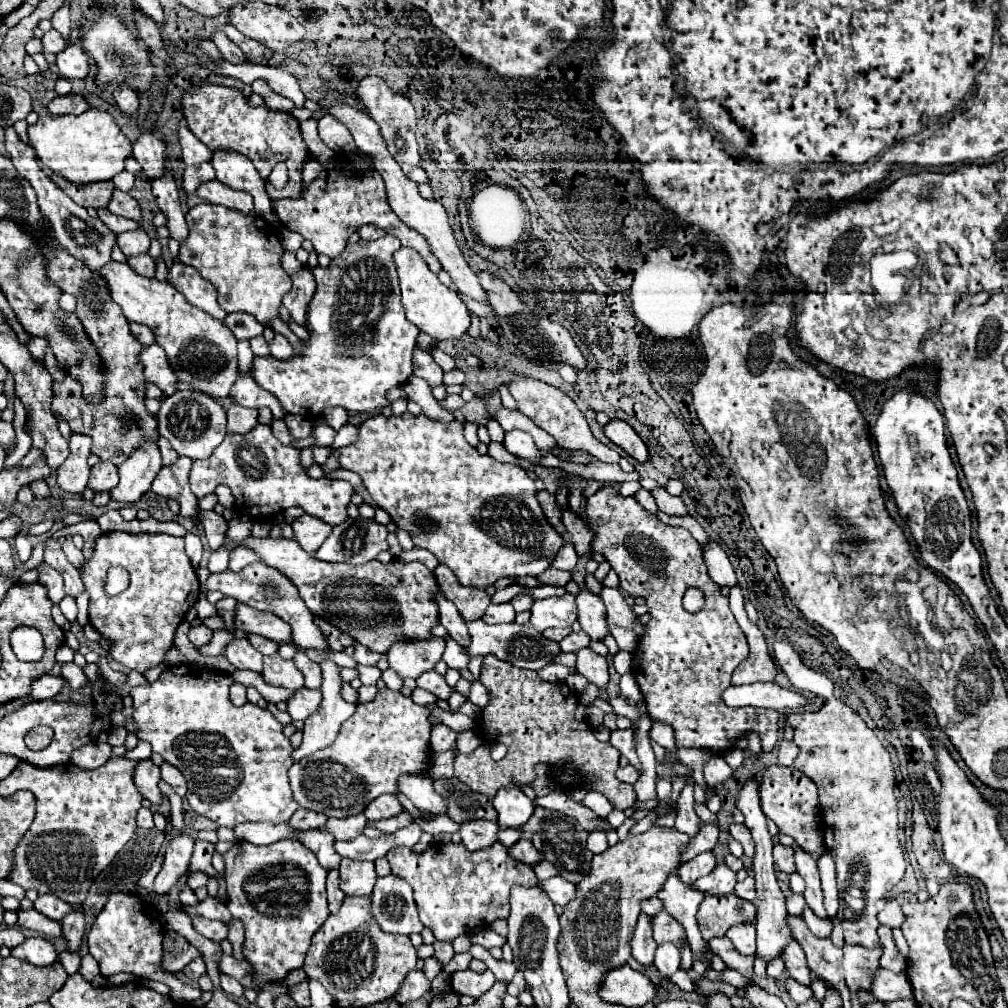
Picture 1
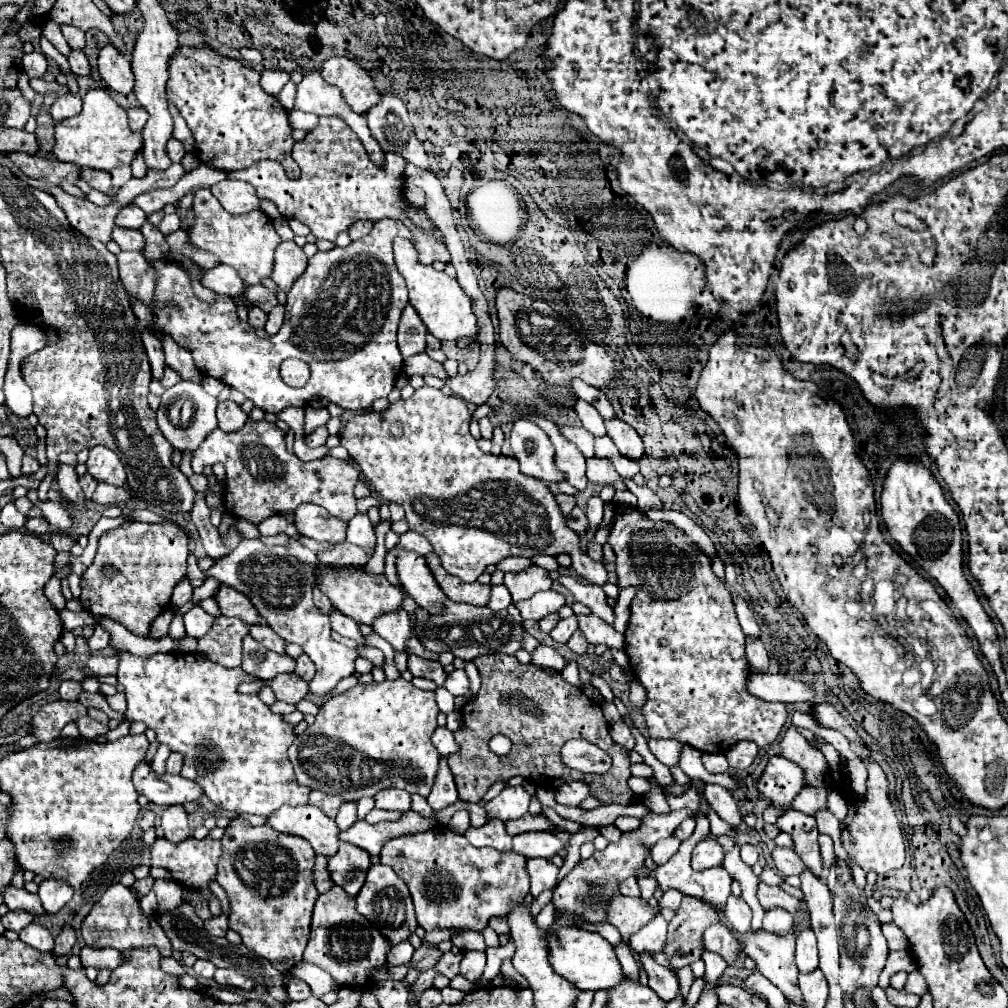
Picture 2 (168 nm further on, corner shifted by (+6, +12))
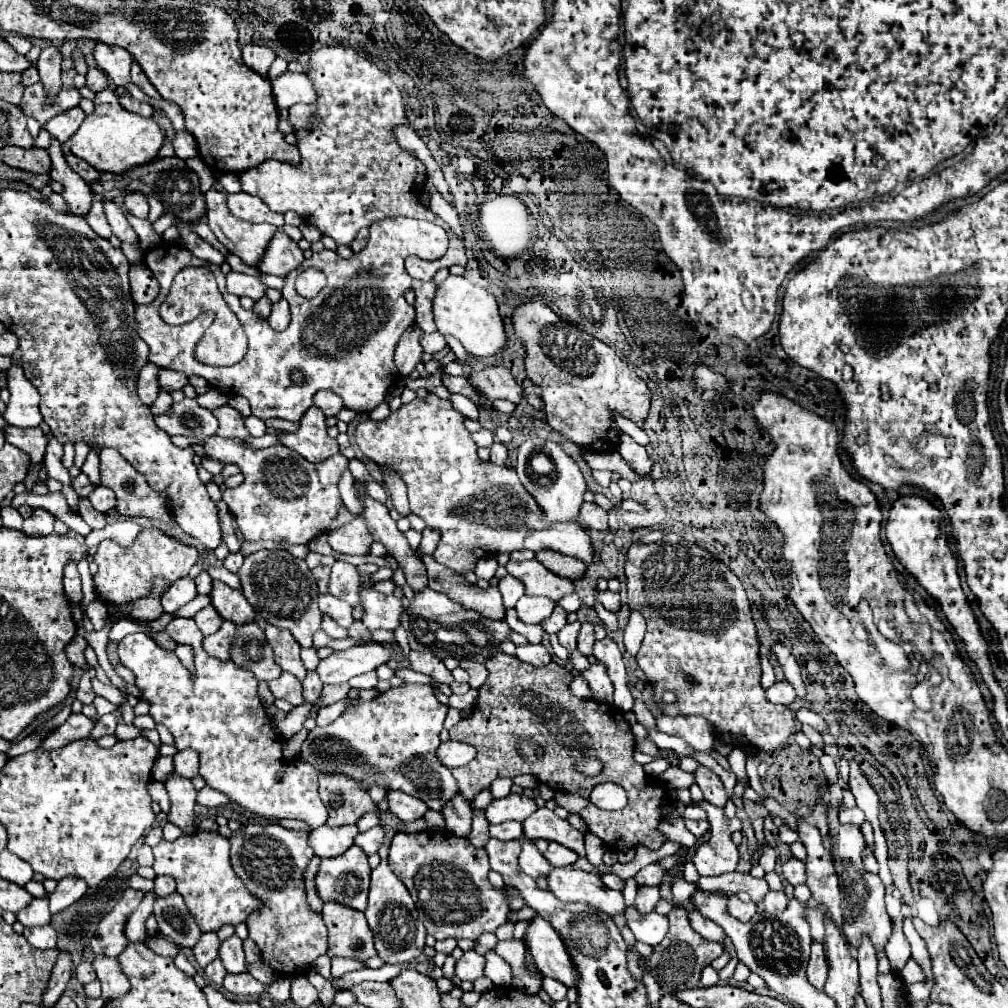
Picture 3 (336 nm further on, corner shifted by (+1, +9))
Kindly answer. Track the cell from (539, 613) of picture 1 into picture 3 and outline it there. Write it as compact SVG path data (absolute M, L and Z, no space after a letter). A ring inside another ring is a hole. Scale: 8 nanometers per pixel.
M521 597L515 605L519 619L523 619L523 623L541 623L543 619L547 619L553 609L555 609L555 601L545 599L545 597Z

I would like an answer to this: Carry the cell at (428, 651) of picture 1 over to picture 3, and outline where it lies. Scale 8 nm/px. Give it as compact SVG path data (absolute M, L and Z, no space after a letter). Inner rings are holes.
M361 587L361 603L365 609L363 623L369 631L377 631L377 629L395 631L401 625L401 613L405 609L403 603L393 595L383 595L375 589L365 591Z

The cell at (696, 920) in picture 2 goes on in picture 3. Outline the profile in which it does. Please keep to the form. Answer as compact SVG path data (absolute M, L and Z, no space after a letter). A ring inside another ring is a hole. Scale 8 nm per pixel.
M673 909L669 915L669 935L659 943L651 957L647 957L647 967L651 975L659 981L663 991L685 991L699 985L701 969L709 965L713 959L717 959L723 953L723 945L711 943L703 939L689 923L689 911L687 909Z

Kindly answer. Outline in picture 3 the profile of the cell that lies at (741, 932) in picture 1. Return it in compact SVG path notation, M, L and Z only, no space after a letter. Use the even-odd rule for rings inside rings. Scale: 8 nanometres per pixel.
M731 897L729 899L729 913L735 917L735 919L739 919L741 923L747 923L755 913L757 913L757 905L753 903L753 901L749 901L749 903L743 903L739 897Z

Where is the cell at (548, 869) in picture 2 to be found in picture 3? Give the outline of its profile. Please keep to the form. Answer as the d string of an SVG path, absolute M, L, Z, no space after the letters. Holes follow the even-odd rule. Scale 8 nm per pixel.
M529 839L523 841L523 849L521 849L521 855L519 855L519 865L533 879L539 879L539 877L547 879L549 873L553 871L549 861L543 859L543 855L533 847L533 841L529 841Z

